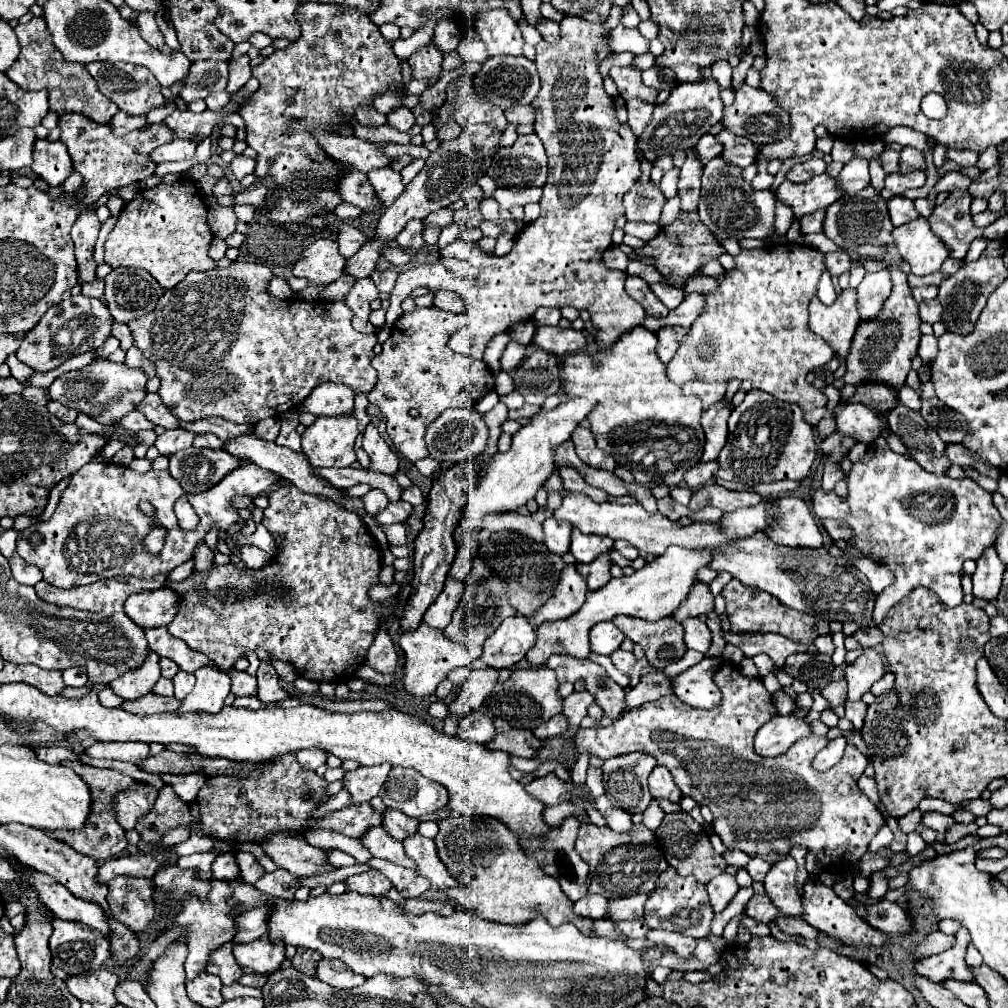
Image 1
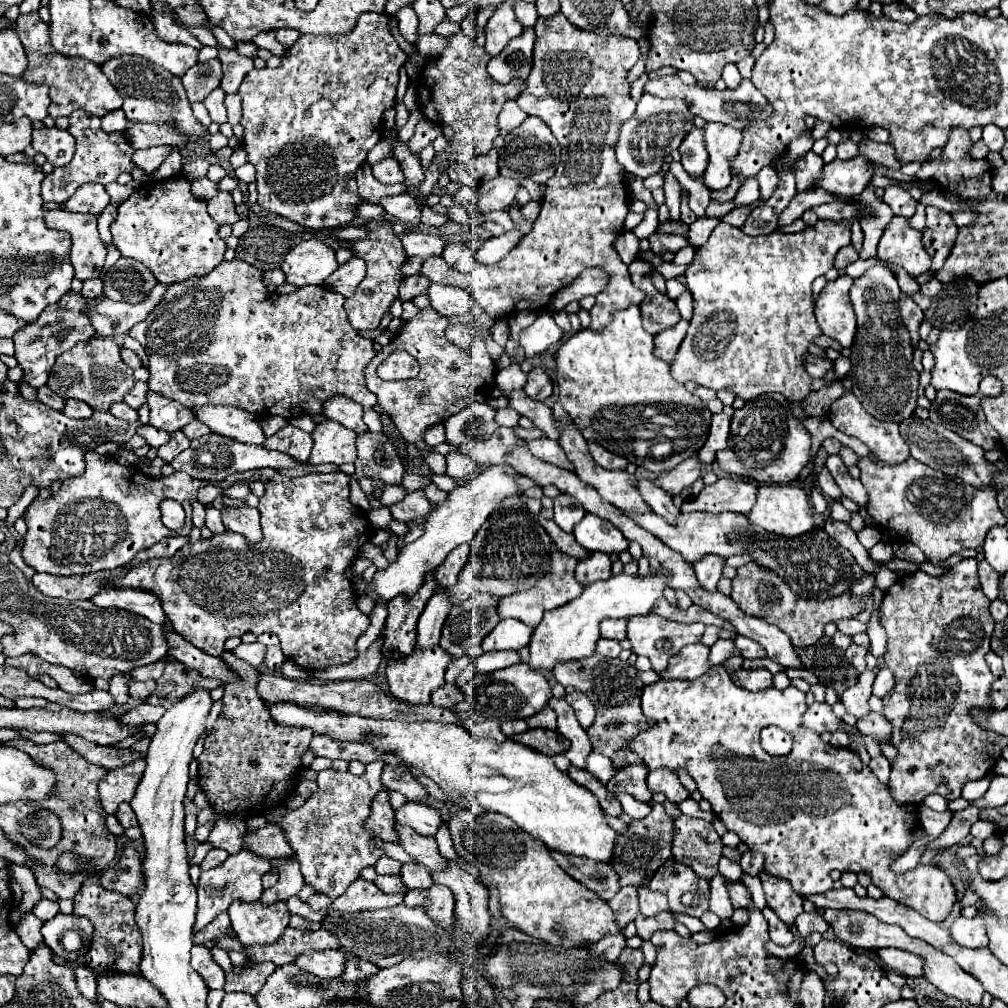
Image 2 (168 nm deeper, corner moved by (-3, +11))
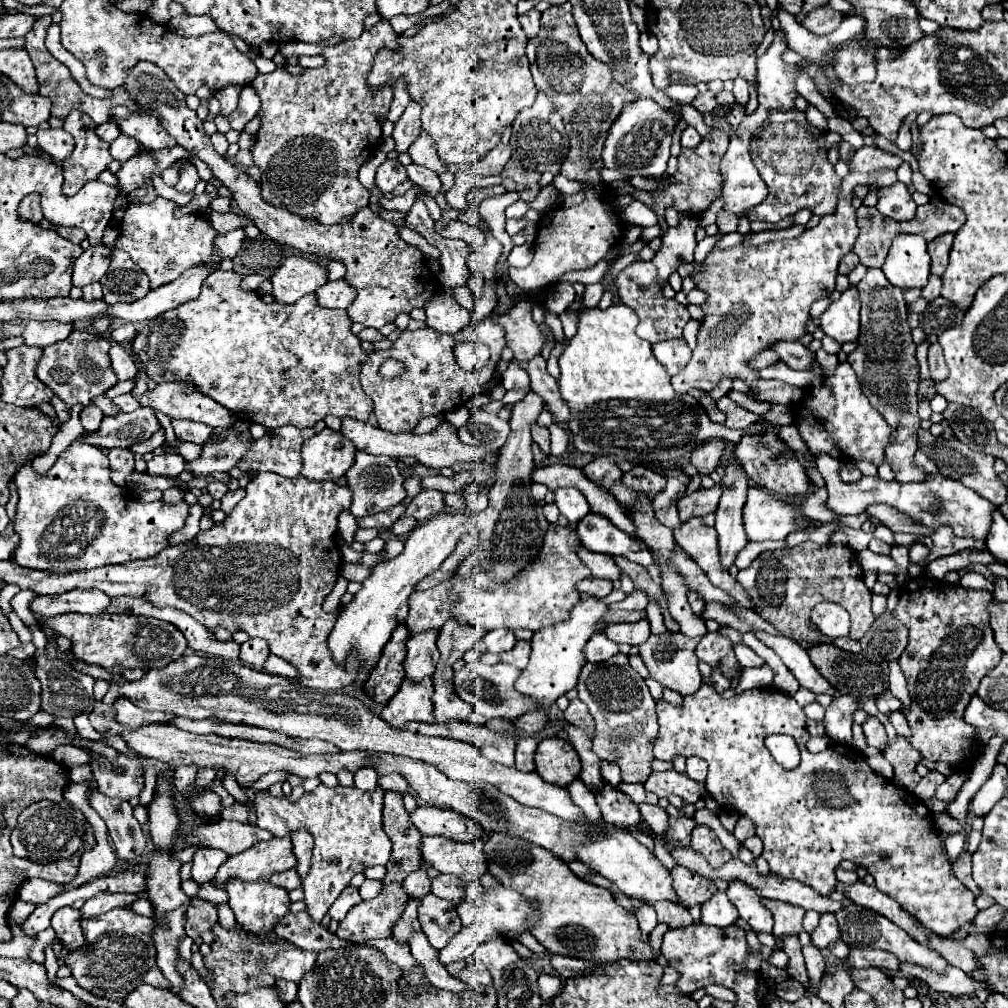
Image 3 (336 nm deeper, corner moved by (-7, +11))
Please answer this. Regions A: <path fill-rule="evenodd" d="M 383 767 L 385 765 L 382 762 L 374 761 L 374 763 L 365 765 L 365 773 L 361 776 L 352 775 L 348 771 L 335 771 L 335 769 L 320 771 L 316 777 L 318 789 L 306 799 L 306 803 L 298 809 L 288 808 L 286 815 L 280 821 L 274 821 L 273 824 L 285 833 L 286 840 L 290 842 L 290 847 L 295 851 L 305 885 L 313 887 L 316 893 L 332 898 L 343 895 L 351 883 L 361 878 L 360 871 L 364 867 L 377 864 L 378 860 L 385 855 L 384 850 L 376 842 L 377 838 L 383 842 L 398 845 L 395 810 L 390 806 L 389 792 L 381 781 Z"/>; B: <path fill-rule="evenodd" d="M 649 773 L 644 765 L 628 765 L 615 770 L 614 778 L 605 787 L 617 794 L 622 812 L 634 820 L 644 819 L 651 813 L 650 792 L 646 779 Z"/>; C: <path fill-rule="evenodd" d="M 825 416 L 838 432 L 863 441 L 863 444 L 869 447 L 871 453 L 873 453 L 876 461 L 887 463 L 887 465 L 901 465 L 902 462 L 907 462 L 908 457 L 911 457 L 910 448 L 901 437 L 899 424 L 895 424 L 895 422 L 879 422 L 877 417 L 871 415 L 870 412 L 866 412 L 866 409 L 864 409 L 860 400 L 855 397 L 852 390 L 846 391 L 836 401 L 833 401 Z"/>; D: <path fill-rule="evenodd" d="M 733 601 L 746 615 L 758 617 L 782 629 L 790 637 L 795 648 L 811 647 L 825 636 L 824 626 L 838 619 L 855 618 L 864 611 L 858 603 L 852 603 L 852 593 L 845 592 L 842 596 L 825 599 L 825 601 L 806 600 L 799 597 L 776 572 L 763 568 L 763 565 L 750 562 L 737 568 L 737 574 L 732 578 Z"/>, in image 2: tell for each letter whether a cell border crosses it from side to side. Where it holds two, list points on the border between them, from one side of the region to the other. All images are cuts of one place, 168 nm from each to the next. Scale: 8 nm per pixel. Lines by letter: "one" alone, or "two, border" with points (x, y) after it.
A: two, border (383, 788), (371, 800), (370, 812), (364, 823), (376, 838)
B: two, border (617, 794), (626, 792), (648, 803)
C: one
D: one

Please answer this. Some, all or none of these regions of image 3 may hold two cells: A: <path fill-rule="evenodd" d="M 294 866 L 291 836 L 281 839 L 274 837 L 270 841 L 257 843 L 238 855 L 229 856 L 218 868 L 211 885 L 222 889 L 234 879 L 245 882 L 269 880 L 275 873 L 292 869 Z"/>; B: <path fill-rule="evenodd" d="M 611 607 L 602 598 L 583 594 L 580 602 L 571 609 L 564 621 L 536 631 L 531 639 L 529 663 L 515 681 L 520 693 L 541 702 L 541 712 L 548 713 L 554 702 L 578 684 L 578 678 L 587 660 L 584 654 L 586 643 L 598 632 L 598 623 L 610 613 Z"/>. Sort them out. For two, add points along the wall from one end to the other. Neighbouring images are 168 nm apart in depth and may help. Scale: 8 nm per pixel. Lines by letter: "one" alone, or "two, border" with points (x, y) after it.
A: one
B: one

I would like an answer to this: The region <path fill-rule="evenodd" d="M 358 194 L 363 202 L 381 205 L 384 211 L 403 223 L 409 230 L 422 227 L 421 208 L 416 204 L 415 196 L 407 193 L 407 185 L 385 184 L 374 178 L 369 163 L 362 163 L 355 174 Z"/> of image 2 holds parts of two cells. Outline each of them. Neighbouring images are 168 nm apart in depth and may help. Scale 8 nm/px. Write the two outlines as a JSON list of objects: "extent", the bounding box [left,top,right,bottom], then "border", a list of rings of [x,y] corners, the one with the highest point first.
[{"extent":[355,163,407,204],"border":[[[362,163],[355,174],[358,186],[358,194],[363,202],[379,204],[383,197],[399,195],[407,192],[407,185],[385,184],[374,178],[372,168],[369,163]]]},{"extent":[379,192,422,230],"border":[[[404,192],[399,195],[383,197],[379,205],[384,211],[403,223],[409,230],[417,230],[422,227],[421,208],[416,204],[415,196]]]}]

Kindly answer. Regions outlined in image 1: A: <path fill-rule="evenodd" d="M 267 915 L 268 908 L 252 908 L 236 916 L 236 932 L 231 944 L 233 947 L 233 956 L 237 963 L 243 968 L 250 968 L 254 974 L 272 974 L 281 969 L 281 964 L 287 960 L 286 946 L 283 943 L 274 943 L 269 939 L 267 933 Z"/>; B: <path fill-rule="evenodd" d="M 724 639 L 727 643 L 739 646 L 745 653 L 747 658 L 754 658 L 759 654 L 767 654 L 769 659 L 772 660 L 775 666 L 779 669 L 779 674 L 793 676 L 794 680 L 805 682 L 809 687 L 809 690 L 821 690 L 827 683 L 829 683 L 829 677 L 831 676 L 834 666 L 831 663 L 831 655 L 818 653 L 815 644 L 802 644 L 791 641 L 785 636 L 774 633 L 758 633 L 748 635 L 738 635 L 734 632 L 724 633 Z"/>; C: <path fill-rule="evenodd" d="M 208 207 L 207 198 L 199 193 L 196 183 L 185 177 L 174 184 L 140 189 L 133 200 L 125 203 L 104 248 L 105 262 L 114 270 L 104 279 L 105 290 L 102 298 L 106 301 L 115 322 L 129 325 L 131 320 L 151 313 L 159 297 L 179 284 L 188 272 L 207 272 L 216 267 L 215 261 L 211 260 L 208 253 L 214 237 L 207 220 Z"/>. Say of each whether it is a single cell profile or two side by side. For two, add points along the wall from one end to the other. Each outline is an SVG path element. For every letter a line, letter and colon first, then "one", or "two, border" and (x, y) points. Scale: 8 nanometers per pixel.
A: two, border (266, 933), (247, 943), (241, 942), (234, 945)
B: two, border (817, 653), (792, 653), (779, 670)
C: two, border (113, 268), (119, 266), (142, 268), (165, 290)

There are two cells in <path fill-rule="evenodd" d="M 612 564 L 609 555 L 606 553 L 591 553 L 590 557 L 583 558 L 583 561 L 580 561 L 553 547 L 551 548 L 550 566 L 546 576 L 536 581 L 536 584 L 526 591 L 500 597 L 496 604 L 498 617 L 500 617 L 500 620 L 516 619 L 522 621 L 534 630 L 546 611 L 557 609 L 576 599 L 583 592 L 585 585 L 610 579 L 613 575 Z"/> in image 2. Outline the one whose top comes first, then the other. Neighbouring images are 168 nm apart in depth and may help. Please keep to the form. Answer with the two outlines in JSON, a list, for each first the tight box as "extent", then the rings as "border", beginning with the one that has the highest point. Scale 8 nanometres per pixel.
[{"extent":[496,547,584,630],"border":[[[555,547],[551,548],[550,566],[545,577],[536,581],[536,584],[526,591],[505,595],[498,599],[496,609],[500,620],[516,619],[524,622],[534,630],[546,611],[557,609],[576,599],[584,590],[584,586],[576,581],[575,567],[577,563],[578,560],[574,559],[574,557],[569,557],[569,555],[562,553]]]},{"extent":[575,552,613,586],"border":[[[602,552],[591,553],[590,557],[583,558],[583,561],[578,560],[575,567],[576,581],[581,583],[582,586],[606,581],[613,575],[612,564],[608,554]]]}]

